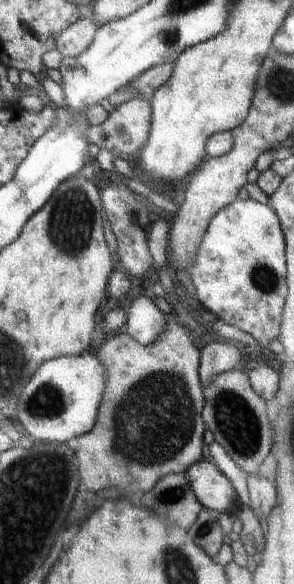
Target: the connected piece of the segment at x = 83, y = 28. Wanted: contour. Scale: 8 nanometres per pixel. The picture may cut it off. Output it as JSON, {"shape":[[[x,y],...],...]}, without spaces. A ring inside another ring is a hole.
{"shape":[[[80,19],[60,36],[59,52],[64,58],[82,56],[95,41],[99,27],[97,22],[90,19]]]}

